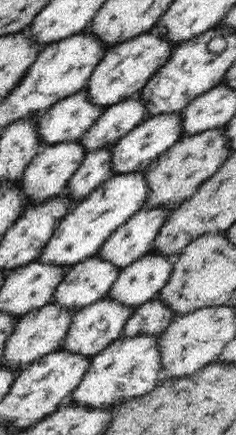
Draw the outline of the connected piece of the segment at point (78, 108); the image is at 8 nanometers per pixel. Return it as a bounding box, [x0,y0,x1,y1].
[39,88,104,146]

